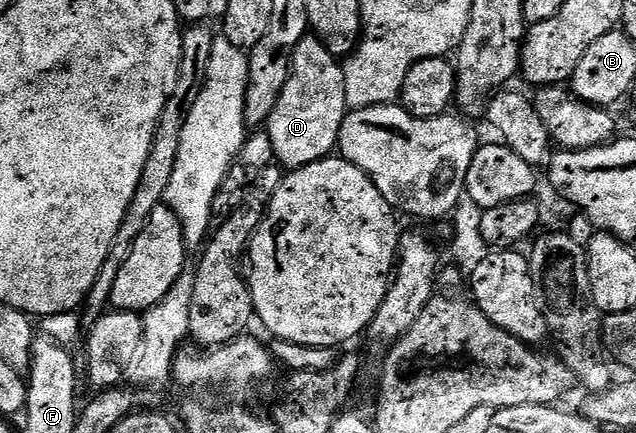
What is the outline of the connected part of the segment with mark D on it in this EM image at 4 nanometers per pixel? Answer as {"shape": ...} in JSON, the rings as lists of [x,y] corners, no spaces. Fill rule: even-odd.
{"shape":[[[309,34],[297,46],[291,63],[291,72],[282,88],[281,98],[267,123],[274,150],[274,156],[279,164],[283,164],[288,171],[295,171],[311,165],[315,161],[330,157],[338,147],[341,124],[348,112],[345,94],[345,76],[342,63],[338,57],[329,53],[319,38]]]}

